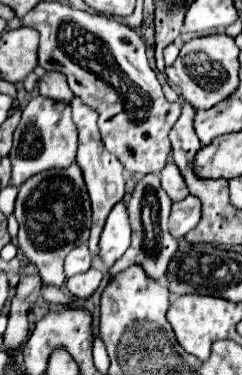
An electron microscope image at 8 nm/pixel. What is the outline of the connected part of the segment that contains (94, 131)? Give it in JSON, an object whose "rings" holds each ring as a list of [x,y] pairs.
{"rings":[[[76,96],[70,100],[70,106],[72,106],[74,124],[78,126],[78,134],[80,134],[76,162],[82,170],[82,176],[84,176],[84,182],[86,182],[86,188],[88,188],[88,196],[90,196],[90,202],[92,202],[92,234],[90,234],[90,240],[88,240],[88,248],[90,248],[90,252],[98,252],[98,238],[100,238],[100,232],[104,228],[106,216],[114,208],[114,204],[124,198],[124,186],[126,186],[124,168],[122,168],[120,160],[114,154],[106,152],[106,148],[102,144],[98,124],[96,124],[98,122],[98,112],[94,112],[94,108],[88,108],[86,104],[82,104],[82,100],[78,100]]]}

